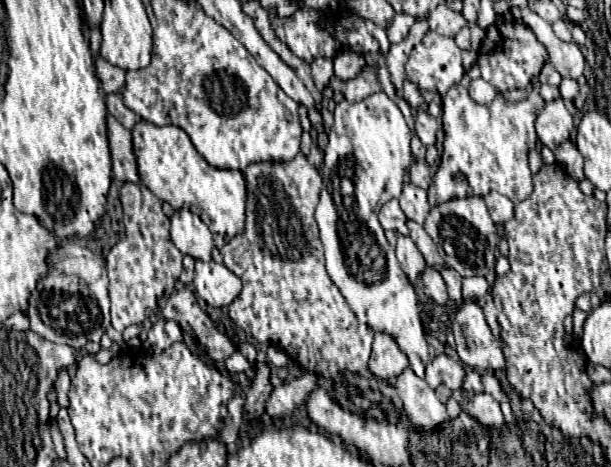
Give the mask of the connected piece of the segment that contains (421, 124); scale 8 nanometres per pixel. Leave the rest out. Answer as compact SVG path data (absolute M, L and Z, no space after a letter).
M425 111L415 113L415 133L423 145L435 145L437 130L437 121L429 113L425 113Z

